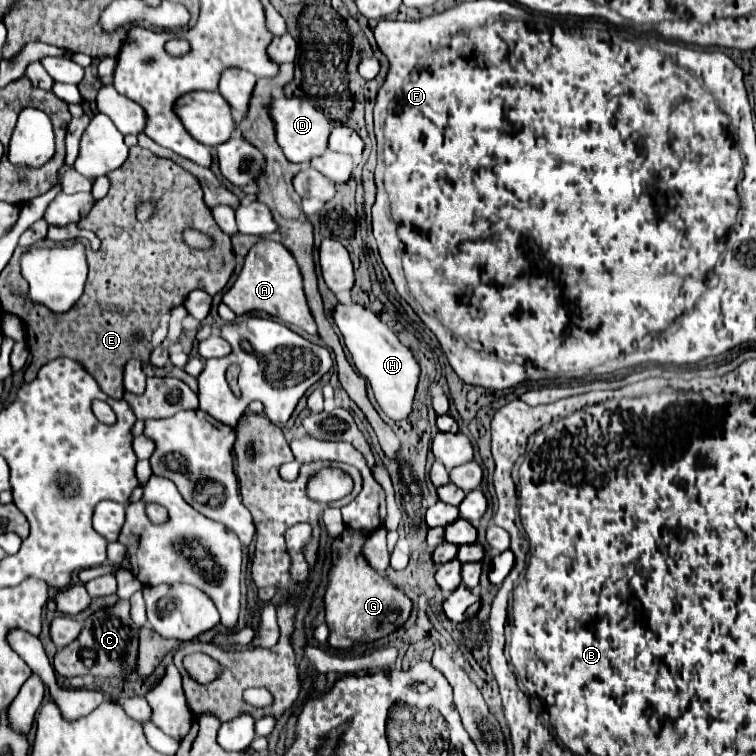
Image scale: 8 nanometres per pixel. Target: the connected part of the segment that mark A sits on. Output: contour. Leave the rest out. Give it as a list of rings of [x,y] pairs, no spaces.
[[[259,240],[249,254],[245,256],[245,266],[235,280],[235,284],[225,292],[223,302],[237,314],[249,314],[249,312],[265,312],[271,318],[277,318],[279,322],[305,330],[307,334],[317,334],[315,318],[309,310],[305,292],[303,292],[303,276],[301,270],[293,258],[293,254],[281,244],[273,240]]]

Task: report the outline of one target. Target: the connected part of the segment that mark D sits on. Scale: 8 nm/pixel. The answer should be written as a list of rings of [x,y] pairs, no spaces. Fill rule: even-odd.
[[[275,98],[271,116],[277,128],[277,142],[283,148],[287,160],[295,164],[309,164],[313,158],[323,156],[327,150],[327,140],[331,134],[331,122],[325,118],[323,110],[301,98]]]

